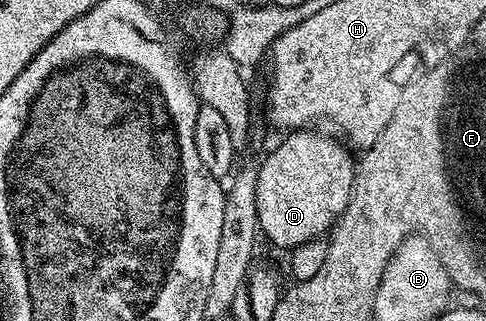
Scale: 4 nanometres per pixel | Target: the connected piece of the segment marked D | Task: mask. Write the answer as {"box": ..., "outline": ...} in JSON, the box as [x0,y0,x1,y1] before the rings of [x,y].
{"box":[255,129,355,249],"outline":[[[302,129],[286,134],[282,138],[285,140],[269,156],[266,154],[261,160],[255,193],[257,226],[260,234],[264,238],[266,235],[277,247],[292,249],[312,239],[322,238],[344,213],[351,197],[355,159],[349,156],[350,148],[332,134],[320,135],[317,131],[320,130]]]}

